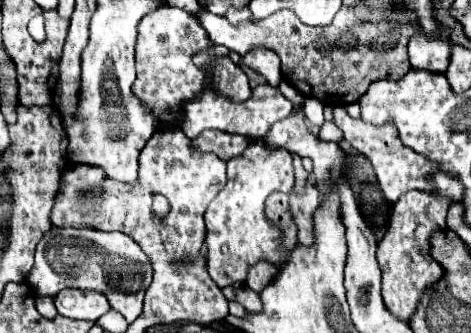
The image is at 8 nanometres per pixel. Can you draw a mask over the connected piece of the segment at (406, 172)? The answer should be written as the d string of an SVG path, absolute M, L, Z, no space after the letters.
M333 106L333 122L337 124L337 128L341 128L345 140L349 140L349 144L359 150L361 154L365 154L375 168L379 186L385 194L385 198L389 202L395 202L401 194L409 192L409 188L419 188L419 190L433 190L433 186L427 182L427 176L437 172L437 164L429 162L427 158L423 158L421 154L409 150L407 146L401 144L399 136L397 136L397 128L393 124L383 124L383 126L371 126L363 120L355 120L347 114L345 106Z

